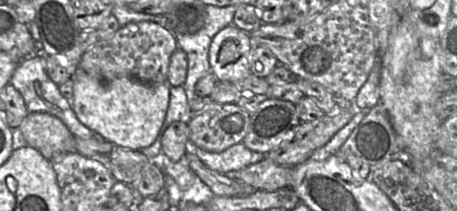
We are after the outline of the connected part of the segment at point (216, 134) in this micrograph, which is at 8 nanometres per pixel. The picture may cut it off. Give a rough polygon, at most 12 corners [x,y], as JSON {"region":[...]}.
{"region":[[212,102],[192,113],[188,140],[222,152],[243,141],[250,115]]}

